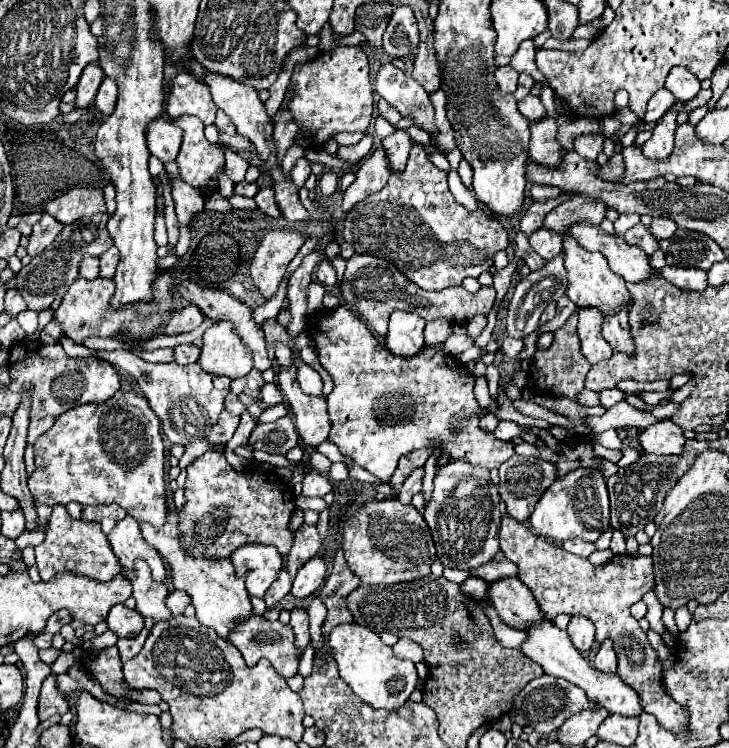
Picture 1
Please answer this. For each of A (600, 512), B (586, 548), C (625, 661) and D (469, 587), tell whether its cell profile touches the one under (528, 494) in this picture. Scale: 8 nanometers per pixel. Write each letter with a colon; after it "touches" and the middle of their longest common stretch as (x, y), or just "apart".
A: touches (539, 499)
B: apart
C: touches (515, 520)
D: apart

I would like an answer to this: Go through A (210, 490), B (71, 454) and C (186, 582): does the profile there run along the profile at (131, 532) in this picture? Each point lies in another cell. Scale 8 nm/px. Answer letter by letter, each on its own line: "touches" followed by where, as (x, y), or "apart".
A: apart
B: touches (133, 517)
C: touches (151, 546)

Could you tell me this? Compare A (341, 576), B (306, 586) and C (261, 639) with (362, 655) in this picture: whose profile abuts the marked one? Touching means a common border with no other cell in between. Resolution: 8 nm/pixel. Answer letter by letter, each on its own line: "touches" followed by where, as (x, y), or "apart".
A: touches (337, 625)
B: apart
C: apart

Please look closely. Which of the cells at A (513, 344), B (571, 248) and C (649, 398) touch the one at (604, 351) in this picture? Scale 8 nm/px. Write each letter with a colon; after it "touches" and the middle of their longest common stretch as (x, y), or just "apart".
A: apart
B: touches (594, 308)
C: apart

